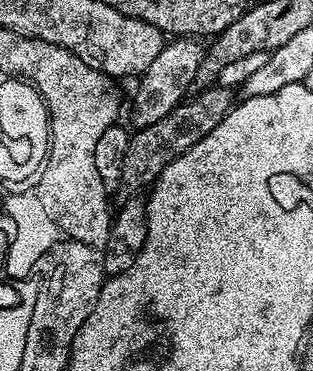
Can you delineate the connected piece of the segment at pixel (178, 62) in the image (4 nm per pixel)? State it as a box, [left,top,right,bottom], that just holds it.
[132,37,205,129]

